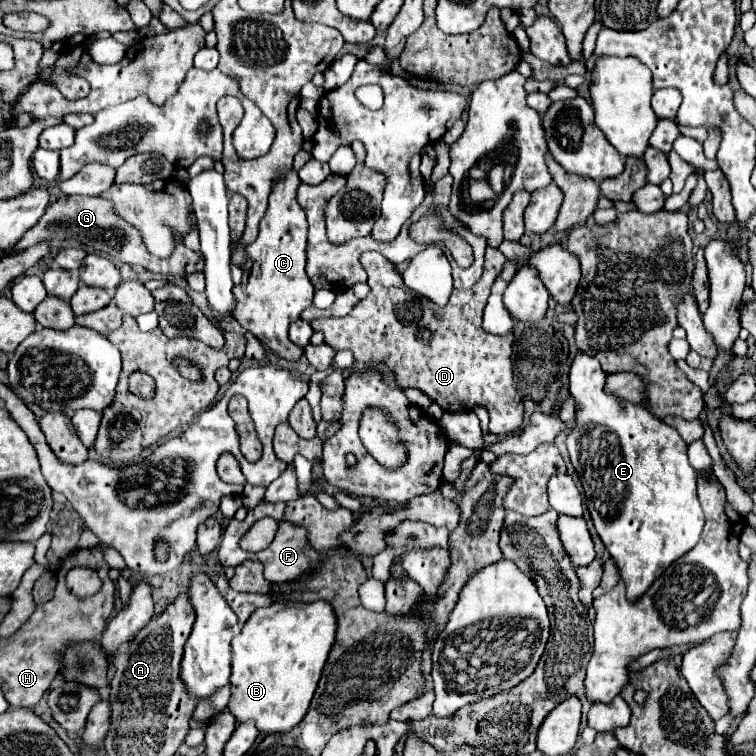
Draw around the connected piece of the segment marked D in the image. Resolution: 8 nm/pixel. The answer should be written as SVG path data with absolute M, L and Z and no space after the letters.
M486 249L486 263L484 273L478 279L478 283L468 291L452 291L450 301L446 307L436 307L430 299L414 295L406 283L402 281L402 275L396 271L392 263L380 253L364 253L360 257L362 267L368 273L370 281L370 293L366 299L358 301L354 309L346 317L330 317L330 319L316 319L312 321L314 331L324 333L324 343L330 345L334 351L350 349L354 353L354 359L358 363L364 363L366 367L374 365L386 365L396 379L398 387L416 387L422 393L426 393L434 403L438 403L444 411L466 411L474 405L482 405L490 413L490 433L512 433L522 425L522 395L514 389L514 375L512 375L512 333L504 337L490 335L482 329L482 309L486 305L486 299L490 295L490 287L494 279L502 273L506 265L506 257L500 253L500 249Z

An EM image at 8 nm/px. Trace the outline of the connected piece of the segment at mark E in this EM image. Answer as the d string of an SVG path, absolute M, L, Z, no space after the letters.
M578 353L572 359L568 381L570 393L580 405L576 411L578 427L566 439L570 461L582 481L584 495L588 499L586 507L592 515L594 527L614 559L620 581L626 585L626 599L634 603L644 595L644 591L648 591L654 579L658 579L678 557L688 553L700 539L704 513L696 497L698 473L690 467L686 455L688 445L674 427L656 419L644 403L624 403L602 391L606 375L594 357Z

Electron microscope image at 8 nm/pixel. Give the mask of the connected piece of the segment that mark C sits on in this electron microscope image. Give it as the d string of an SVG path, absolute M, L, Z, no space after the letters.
M292 169L284 179L278 179L272 185L272 195L268 199L268 211L260 221L258 239L246 247L246 263L242 265L244 283L240 291L234 291L238 301L234 317L248 329L264 347L274 355L298 361L304 353L302 347L294 345L288 339L288 325L300 317L304 309L312 305L314 285L306 275L306 215L296 201L296 191L300 185L298 173Z

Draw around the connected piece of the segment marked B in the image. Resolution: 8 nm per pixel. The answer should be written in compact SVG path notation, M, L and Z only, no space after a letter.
M326 601L316 603L274 603L272 607L262 607L254 611L250 619L244 623L240 635L232 639L232 697L230 697L230 711L234 717L246 717L256 721L260 733L278 733L290 731L308 711L310 699L318 685L322 667L328 659L328 653L334 643L336 631L336 617L332 607Z

